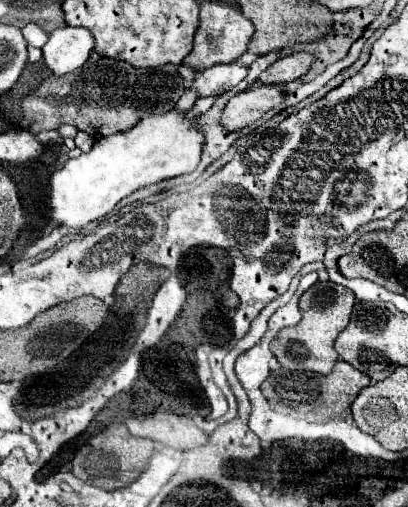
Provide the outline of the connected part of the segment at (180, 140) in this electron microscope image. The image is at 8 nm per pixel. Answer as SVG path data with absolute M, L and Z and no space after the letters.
M174 110L160 116L152 114L150 118L142 118L142 122L138 122L132 130L102 138L102 142L94 144L90 152L70 158L52 174L50 222L58 226L84 228L86 224L108 214L134 190L192 172L200 162L202 144L204 136L194 128L194 122Z

